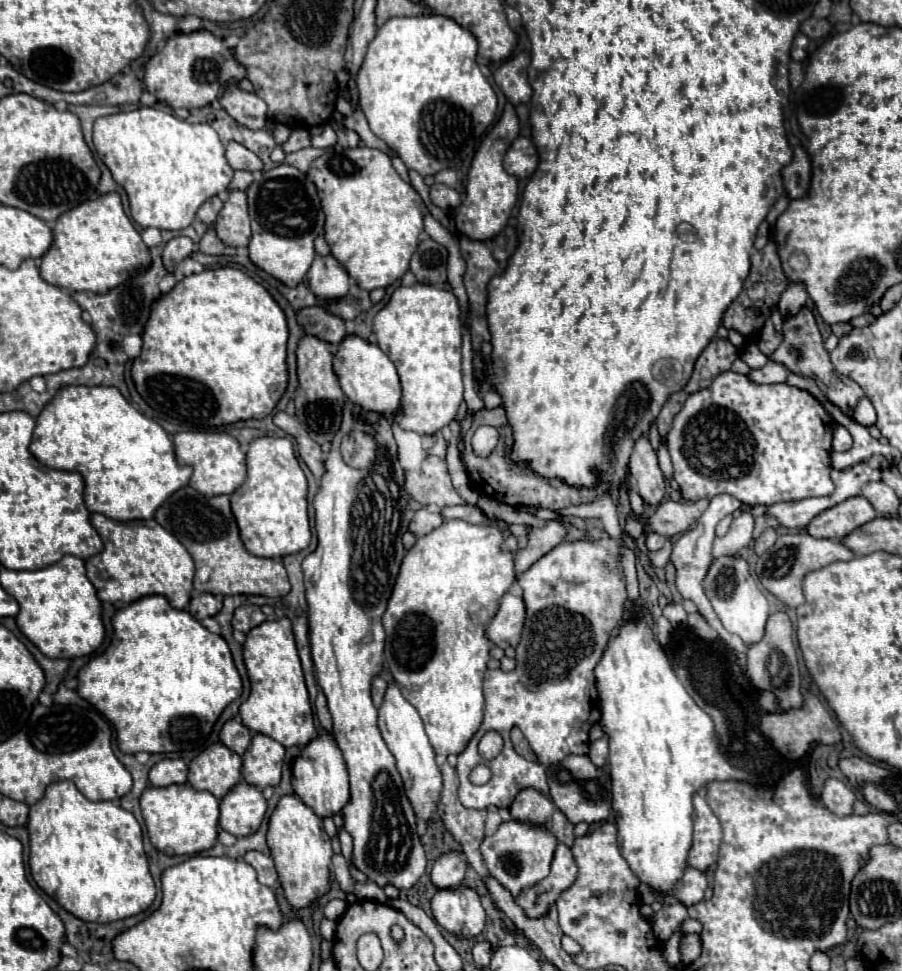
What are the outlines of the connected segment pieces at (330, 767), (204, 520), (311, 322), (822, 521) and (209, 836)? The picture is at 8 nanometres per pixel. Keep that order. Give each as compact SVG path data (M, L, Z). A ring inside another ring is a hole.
M320 733L316 739L312 739L306 747L302 747L300 755L296 757L292 765L292 787L294 793L320 817L334 817L342 813L342 807L350 801L350 789L348 789L348 773L342 759L342 753L336 745L336 741L328 733Z
M182 487L156 511L154 517L192 555L196 563L194 589L212 595L264 595L284 597L290 593L288 573L282 559L262 559L246 551L240 529L230 509L230 497L206 497L192 487Z
M320 305L300 309L298 311L298 323L304 327L304 331L308 335L316 335L318 339L324 339L332 345L340 343L348 335L344 321Z
M852 497L844 503L838 503L818 517L814 517L806 525L806 533L816 539L838 539L842 541L848 537L854 529L862 527L864 523L872 521L876 517L874 507L864 497Z
M192 785L146 787L140 799L144 823L152 845L164 855L196 855L204 853L218 841L220 803L208 791L196 791Z

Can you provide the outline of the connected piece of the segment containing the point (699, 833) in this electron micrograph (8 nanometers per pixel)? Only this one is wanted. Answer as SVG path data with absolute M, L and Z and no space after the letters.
M694 795L694 843L688 855L690 867L706 871L718 859L718 847L722 839L722 827L708 803Z

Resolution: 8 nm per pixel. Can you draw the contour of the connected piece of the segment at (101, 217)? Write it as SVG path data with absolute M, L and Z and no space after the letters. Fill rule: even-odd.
M106 193L94 201L80 203L58 217L54 243L42 257L40 275L44 281L68 291L106 293L130 279L136 271L150 267L150 263L150 249L124 213L120 195Z

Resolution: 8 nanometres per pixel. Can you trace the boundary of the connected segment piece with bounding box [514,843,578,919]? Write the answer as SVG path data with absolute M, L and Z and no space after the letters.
M560 843L552 861L550 875L538 881L534 887L524 889L520 895L514 897L514 901L522 907L522 911L526 911L530 919L540 919L542 915L548 915L550 907L556 905L560 895L574 885L576 877L578 865L574 863L574 855L570 847Z

